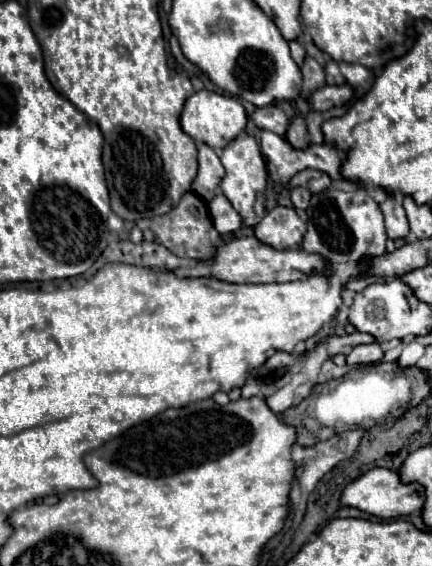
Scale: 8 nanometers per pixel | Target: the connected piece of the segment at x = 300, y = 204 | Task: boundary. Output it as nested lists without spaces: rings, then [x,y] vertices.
[[[293,189],[291,191],[291,201],[293,201],[293,207],[295,209],[307,209],[309,207],[309,191],[307,189]]]

